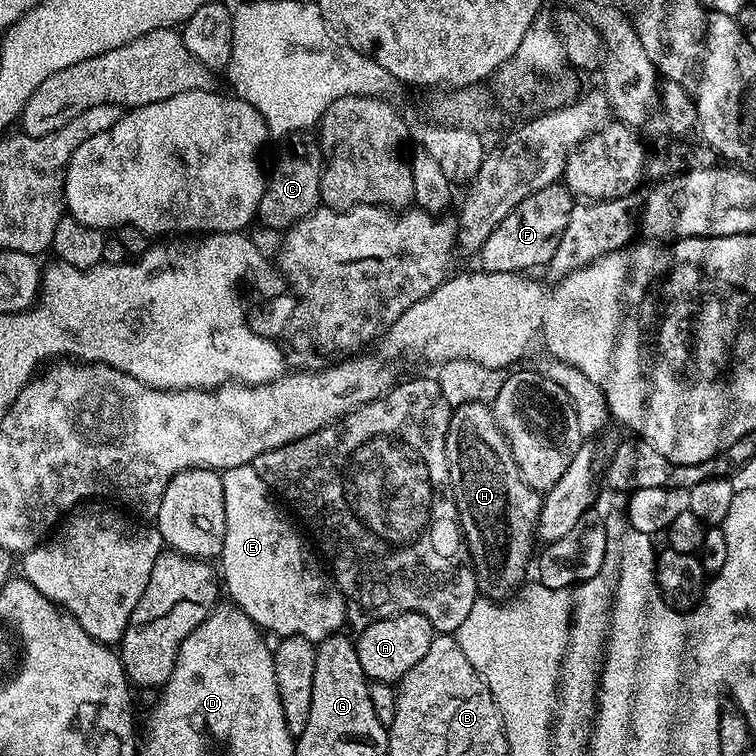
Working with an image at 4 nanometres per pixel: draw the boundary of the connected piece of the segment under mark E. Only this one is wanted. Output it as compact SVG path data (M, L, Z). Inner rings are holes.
M251 464L223 469L220 482L224 495L224 541L218 557L218 572L222 577L222 588L228 591L227 599L240 608L265 633L277 632L277 637L301 636L313 642L325 640L339 633L346 624L344 596L336 589L331 579L320 581L304 565L304 548L292 529L291 519L283 520L280 512L268 501L270 490L258 478Z

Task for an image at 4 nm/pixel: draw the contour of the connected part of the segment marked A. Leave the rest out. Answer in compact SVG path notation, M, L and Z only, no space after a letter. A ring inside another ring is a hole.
M403 612L397 616L388 616L385 620L373 620L359 629L354 643L358 662L365 677L372 682L398 682L408 673L414 662L419 662L422 654L430 650L434 633L430 622L417 612Z

